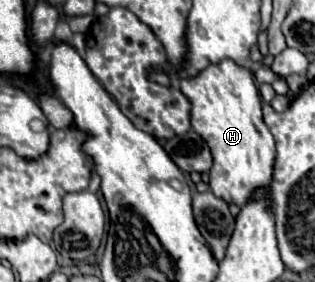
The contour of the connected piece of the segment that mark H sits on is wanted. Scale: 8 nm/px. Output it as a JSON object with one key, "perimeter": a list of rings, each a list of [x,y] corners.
{"perimeter":[[[226,58],[192,78],[178,78],[178,88],[192,102],[192,128],[208,142],[214,156],[210,190],[226,202],[244,206],[252,190],[270,186],[276,156],[274,138],[262,120],[262,100],[252,70]]]}

